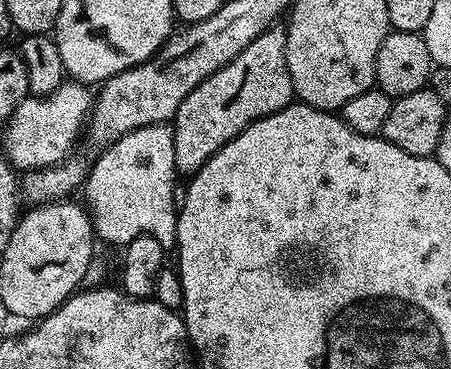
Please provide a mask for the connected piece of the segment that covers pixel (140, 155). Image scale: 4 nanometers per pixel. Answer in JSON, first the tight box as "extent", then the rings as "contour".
{"extent":[85,123,177,249],"contour":[[[167,123],[157,125],[145,125],[141,129],[133,129],[125,133],[116,143],[102,148],[98,152],[95,163],[90,164],[87,172],[85,192],[85,206],[91,216],[91,223],[95,226],[95,234],[100,240],[112,243],[118,249],[126,248],[137,237],[148,235],[157,241],[165,249],[175,247],[177,237],[177,191],[175,195],[175,150],[173,141],[175,132]]]}

